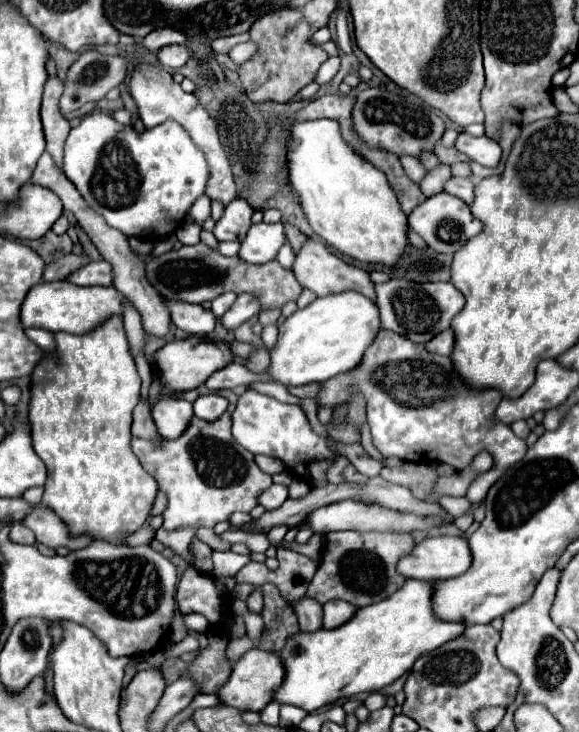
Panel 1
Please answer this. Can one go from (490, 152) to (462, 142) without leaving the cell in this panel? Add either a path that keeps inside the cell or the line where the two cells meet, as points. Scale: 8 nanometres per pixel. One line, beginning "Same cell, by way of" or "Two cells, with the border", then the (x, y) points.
Same cell, by way of (474, 149)

